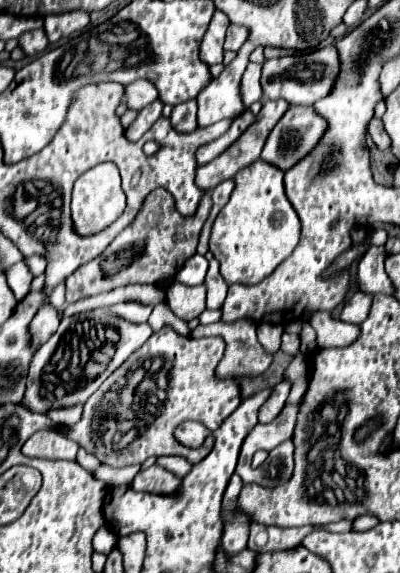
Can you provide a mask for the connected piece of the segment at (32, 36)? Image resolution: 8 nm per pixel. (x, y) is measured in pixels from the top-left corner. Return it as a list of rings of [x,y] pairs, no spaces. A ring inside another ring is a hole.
[[[33,29],[33,31],[27,31],[23,35],[19,35],[19,47],[23,49],[25,55],[29,57],[35,57],[39,53],[43,53],[47,49],[47,35],[43,29]]]

